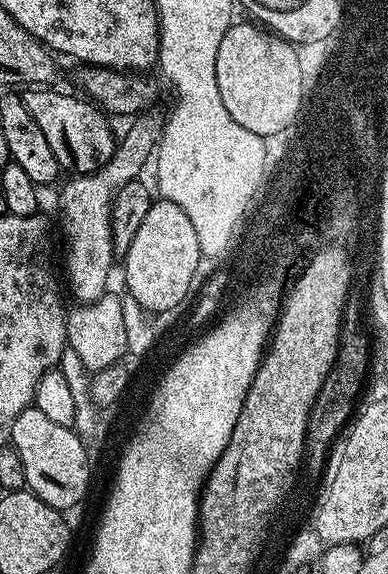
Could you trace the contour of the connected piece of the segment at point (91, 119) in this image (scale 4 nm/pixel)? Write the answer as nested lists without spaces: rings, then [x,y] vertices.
[[[28,89],[25,90],[28,92],[23,92],[22,98],[26,105],[26,113],[30,113],[30,117],[34,117],[34,122],[40,126],[42,134],[46,136],[46,141],[58,161],[61,172],[89,175],[91,171],[97,171],[102,165],[106,165],[106,161],[110,161],[110,157],[116,152],[118,142],[118,135],[112,132],[112,127],[108,124],[109,116],[97,104],[79,94],[76,94],[77,96],[63,95],[60,91],[48,90],[52,89]]]

